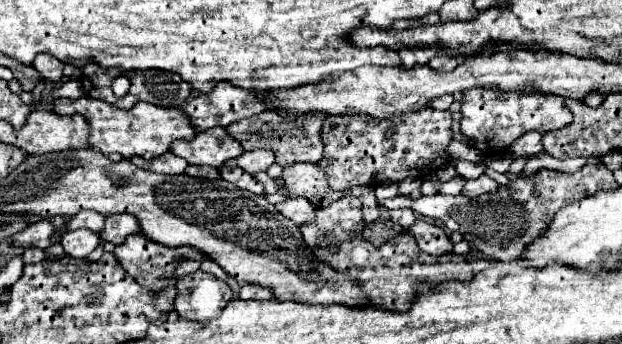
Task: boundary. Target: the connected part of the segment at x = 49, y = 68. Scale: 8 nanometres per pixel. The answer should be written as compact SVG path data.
M36 55L32 65L42 75L42 79L48 79L48 81L60 81L62 79L64 63L60 59L54 59L52 55Z

